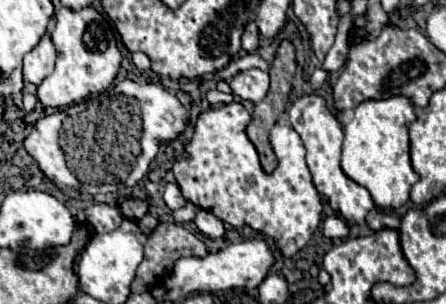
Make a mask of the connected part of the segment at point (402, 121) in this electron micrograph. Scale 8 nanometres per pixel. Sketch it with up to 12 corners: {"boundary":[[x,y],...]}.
{"boundary":[[407,96],[365,100],[343,128],[343,172],[381,208],[419,180]]}

